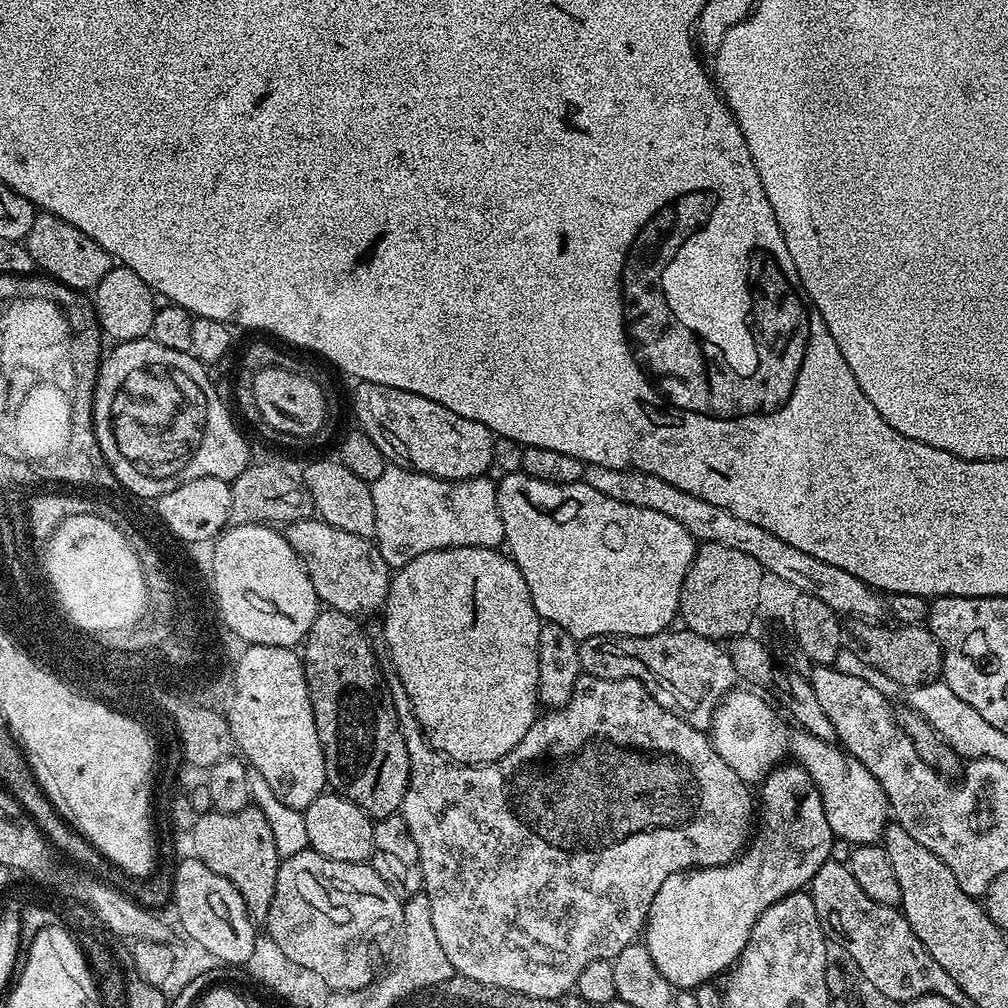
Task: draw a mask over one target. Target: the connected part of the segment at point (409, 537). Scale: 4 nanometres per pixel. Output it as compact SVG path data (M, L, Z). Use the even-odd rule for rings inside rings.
M385 466L382 474L371 481L374 498L374 543L382 554L389 569L395 570L406 566L418 554L426 554L443 548L495 548L504 544L502 514L498 514L495 479L488 480L487 475L475 476L469 480L443 480L430 474L411 472L409 468Z

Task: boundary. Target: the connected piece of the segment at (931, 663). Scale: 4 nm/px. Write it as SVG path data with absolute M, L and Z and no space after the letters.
M880 622L860 626L856 636L864 647L864 656L888 680L897 680L911 690L923 684L935 684L944 670L944 655L939 642L932 637L927 627L918 624L901 624L883 628Z

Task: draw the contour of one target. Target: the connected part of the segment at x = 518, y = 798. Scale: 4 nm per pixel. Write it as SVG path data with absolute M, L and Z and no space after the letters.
M587 674L580 675L572 691L571 698L566 701L563 708L553 708L545 711L543 715L533 722L530 730L526 730L526 738L522 738L522 742L518 742L518 746L514 746L514 750L510 750L510 754L506 754L489 764L465 766L449 762L441 753L435 750L427 751L409 751L408 789L400 803L398 814L406 822L406 826L410 830L410 838L414 838L414 846L418 846L420 873L424 879L422 892L423 895L430 898L430 919L434 922L434 934L438 934L438 943L441 944L442 950L446 953L446 958L452 959L457 968L462 969L461 974L466 978L474 978L477 982L488 984L505 984L506 990L520 991L522 994L532 995L534 998L559 1001L575 989L578 976L582 974L582 970L586 970L586 966L590 966L590 962L615 960L618 954L622 954L622 950L626 950L626 946L630 946L645 931L648 911L651 908L651 903L654 902L654 894L658 894L662 882L666 882L666 878L670 878L670 874L686 872L689 868L714 868L732 863L742 851L740 836L744 836L748 832L748 807L752 804L752 796L748 793L749 785L742 778L738 778L738 774L734 774L734 770L730 770L730 766L726 766L726 762L722 762L722 754L718 754L718 750L714 750L711 739L701 729L682 722L682 718L670 714L670 710L658 706L658 702L654 702L654 698L640 680L631 680L630 678L607 680L606 678L598 678Z

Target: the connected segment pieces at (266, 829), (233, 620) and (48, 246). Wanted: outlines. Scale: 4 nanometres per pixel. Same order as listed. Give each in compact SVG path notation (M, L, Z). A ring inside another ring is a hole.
M247 806L237 812L201 812L190 839L196 851L193 852L195 859L210 866L214 874L222 874L222 878L236 887L253 921L267 921L282 857L276 850L273 831L259 808Z
M267 523L234 525L216 537L212 548L213 586L220 618L232 625L249 640L265 641L266 646L297 647L308 635L318 611L316 591L304 569L304 563L296 556L296 551L288 545L288 540L275 527Z
M40 212L34 218L34 226L30 226L26 245L35 267L58 283L77 290L94 290L102 278L114 266L114 257L109 254L94 238L82 234L70 222L59 220L54 214Z

